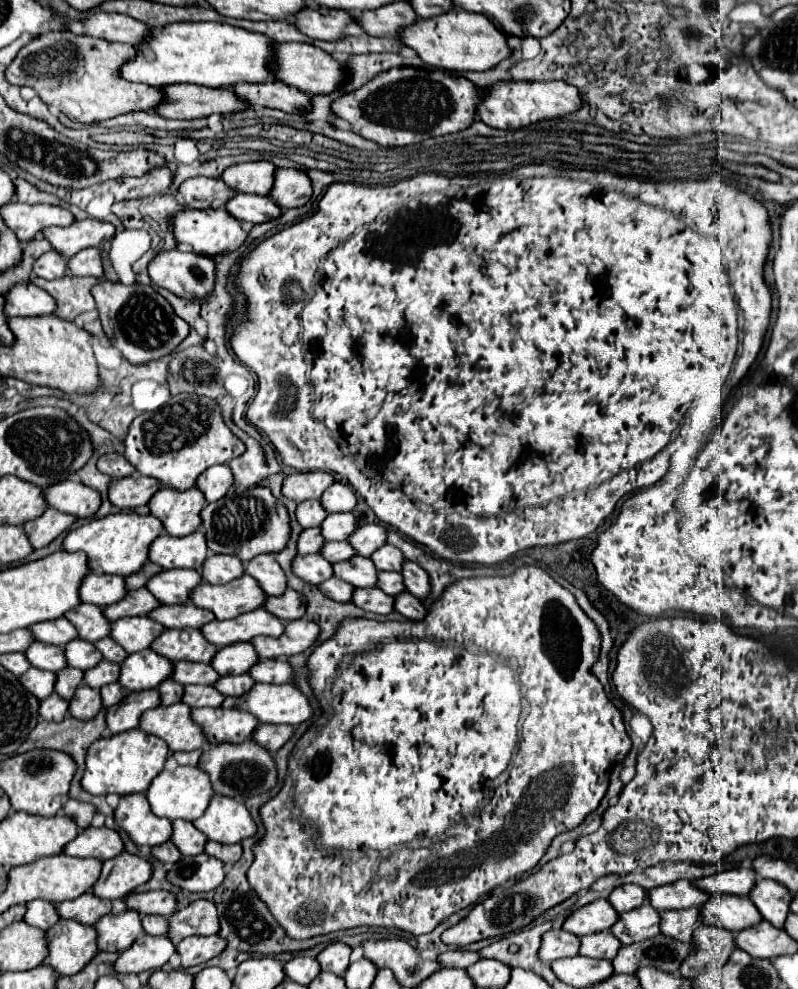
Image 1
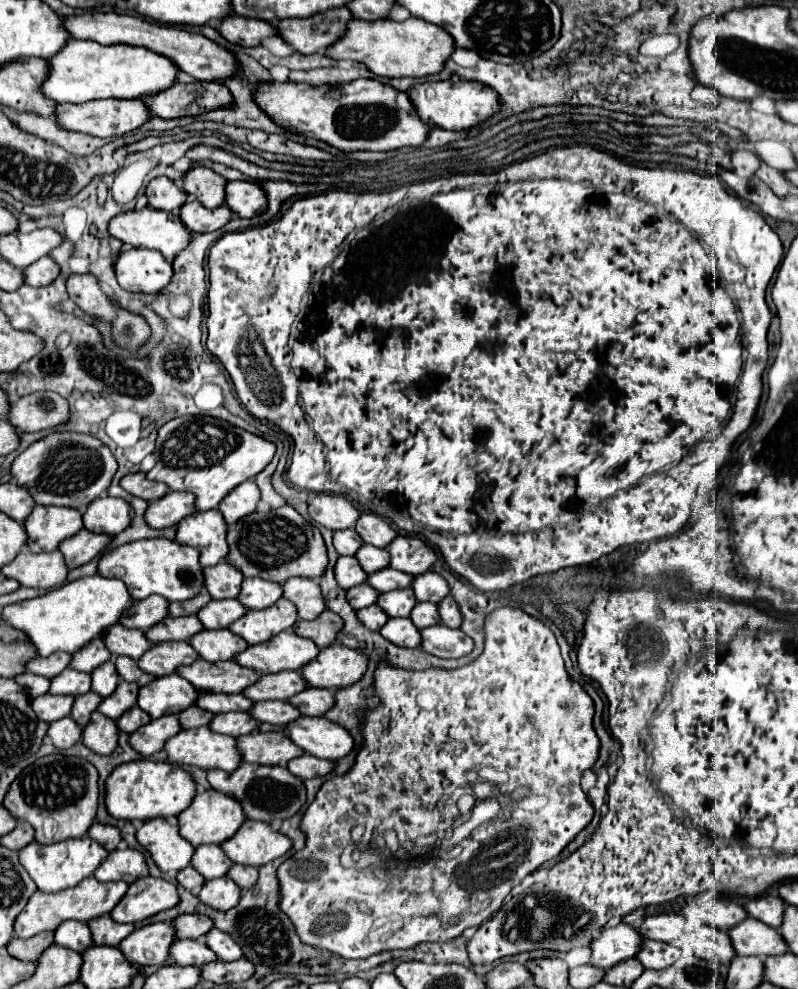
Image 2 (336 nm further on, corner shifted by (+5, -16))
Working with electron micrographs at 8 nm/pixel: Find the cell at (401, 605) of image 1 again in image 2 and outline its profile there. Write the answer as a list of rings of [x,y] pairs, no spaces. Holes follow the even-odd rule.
[[[442,624],[424,628],[420,636],[422,636],[422,644],[420,644],[422,650],[440,658],[460,658],[474,648],[472,640],[464,632],[446,628]]]

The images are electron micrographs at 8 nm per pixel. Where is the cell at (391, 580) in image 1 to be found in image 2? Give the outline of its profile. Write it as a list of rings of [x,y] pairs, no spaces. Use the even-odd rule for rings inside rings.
[[[416,602],[416,606],[410,612],[410,620],[414,622],[414,626],[418,630],[422,630],[426,626],[432,626],[432,624],[438,624],[440,616],[438,616],[438,610],[436,610],[436,604]]]

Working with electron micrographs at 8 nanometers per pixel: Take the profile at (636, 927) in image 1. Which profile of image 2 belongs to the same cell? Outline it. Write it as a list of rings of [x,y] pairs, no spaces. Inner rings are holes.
[[[642,940],[642,950],[638,950],[638,960],[650,970],[662,970],[674,960],[678,960],[680,948],[672,944],[658,944],[656,940]]]

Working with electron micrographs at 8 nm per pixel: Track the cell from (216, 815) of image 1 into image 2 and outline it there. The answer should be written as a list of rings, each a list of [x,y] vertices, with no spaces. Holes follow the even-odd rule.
[[[246,820],[232,840],[226,840],[226,844],[220,844],[220,848],[232,862],[258,868],[288,852],[292,842],[284,834],[272,830],[266,822]]]

